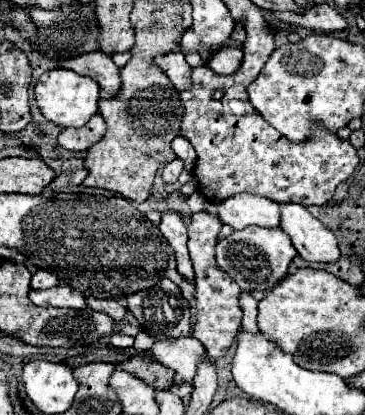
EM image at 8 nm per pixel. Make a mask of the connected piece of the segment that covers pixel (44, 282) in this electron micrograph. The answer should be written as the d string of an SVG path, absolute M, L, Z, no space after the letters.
M37 270L31 278L31 288L51 288L57 286L57 278L47 270Z

